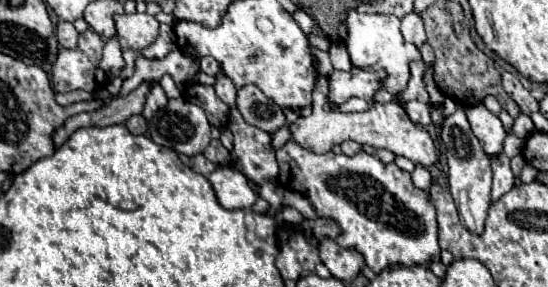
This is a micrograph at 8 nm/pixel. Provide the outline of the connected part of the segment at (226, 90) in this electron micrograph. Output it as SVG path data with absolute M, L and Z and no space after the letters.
M219 73L219 75L215 75L215 93L217 93L217 97L223 101L223 103L227 103L229 107L235 107L235 93L237 93L237 89L235 89L235 85L231 83L231 79L227 79L227 75L223 75L223 73Z

